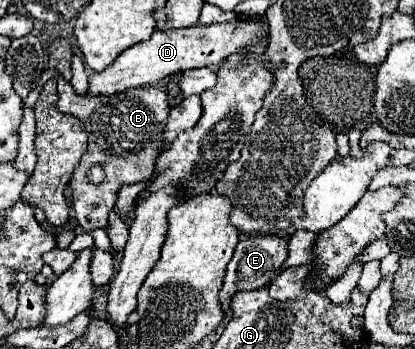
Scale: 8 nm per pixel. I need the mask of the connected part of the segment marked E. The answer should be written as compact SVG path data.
M249 235L247 239L239 241L233 253L231 263L227 265L225 283L221 287L221 301L225 301L225 309L231 309L231 299L235 293L243 289L257 289L269 283L273 273L281 267L287 257L287 239L277 235Z

